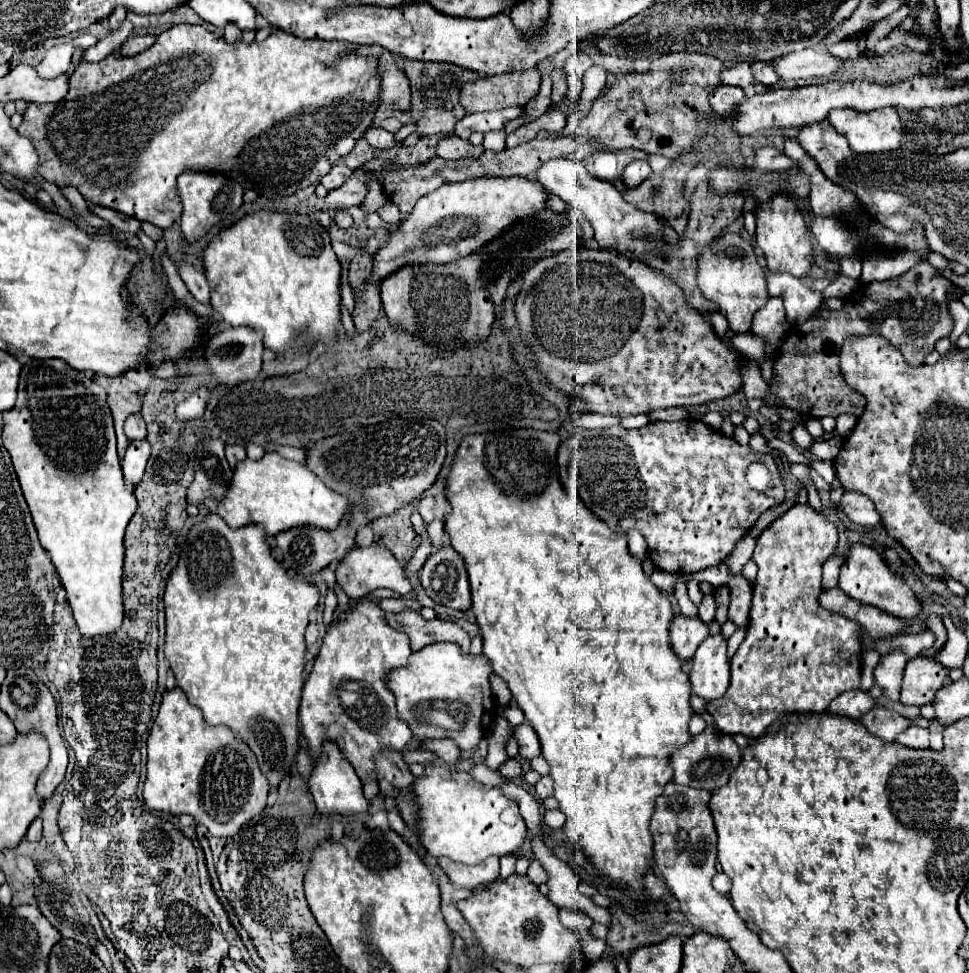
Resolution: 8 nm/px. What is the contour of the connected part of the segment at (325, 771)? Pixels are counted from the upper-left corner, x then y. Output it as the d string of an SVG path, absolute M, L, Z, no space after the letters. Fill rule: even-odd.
M325 742L321 758L315 762L317 766L313 768L313 774L309 778L309 792L313 794L315 806L321 814L339 814L339 816L357 816L357 814L365 814L369 804L363 796L363 788L361 788L361 780L357 778L353 766L341 756L337 744L333 742Z

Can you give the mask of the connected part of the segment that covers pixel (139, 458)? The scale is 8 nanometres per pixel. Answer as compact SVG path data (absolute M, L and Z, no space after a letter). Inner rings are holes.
M137 440L137 442L129 444L127 454L121 462L127 486L137 486L141 482L141 478L145 474L145 464L149 460L149 454L151 454L151 448L149 448L147 440Z

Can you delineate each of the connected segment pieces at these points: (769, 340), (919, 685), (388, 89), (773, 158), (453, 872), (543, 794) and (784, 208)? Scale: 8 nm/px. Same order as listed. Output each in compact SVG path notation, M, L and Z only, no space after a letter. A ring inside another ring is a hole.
M769 298L769 302L755 314L753 334L763 338L765 344L775 344L775 354L781 348L781 342L787 332L787 320L785 320L785 308L779 298Z
M929 656L911 658L903 672L901 702L909 706L923 706L933 702L935 692L945 682L945 668Z
M355 46L357 56L373 56L377 60L377 74L381 78L379 86L379 106L399 106L401 112L409 112L411 90L409 80L395 62L393 54L381 46Z
M767 146L767 148L759 148L755 152L753 166L757 170L791 170L791 168L797 168L799 162L785 156L781 150Z
M489 856L487 860L475 866L467 866L449 858L439 858L439 866L447 872L451 884L463 886L463 888L483 886L497 880L499 876L499 858L493 858L493 856Z
M543 776L543 778L535 784L535 794L537 794L539 798L547 798L547 796L553 794L553 780L551 780L551 776Z
M785 194L773 196L769 202L755 210L757 214L757 246L763 250L767 268L771 272L787 272L795 278L807 278L813 266L813 244L811 230L805 226L803 214Z

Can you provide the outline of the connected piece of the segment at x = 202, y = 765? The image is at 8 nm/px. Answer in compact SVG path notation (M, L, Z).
M173 688L163 694L163 702L147 738L147 778L143 784L143 800L147 808L173 816L189 814L213 836L233 838L239 834L245 822L263 812L267 804L267 794L267 778L261 774L255 754L249 750L247 744L237 740L227 726L209 726L203 720L201 710L187 702L187 696L181 688Z

